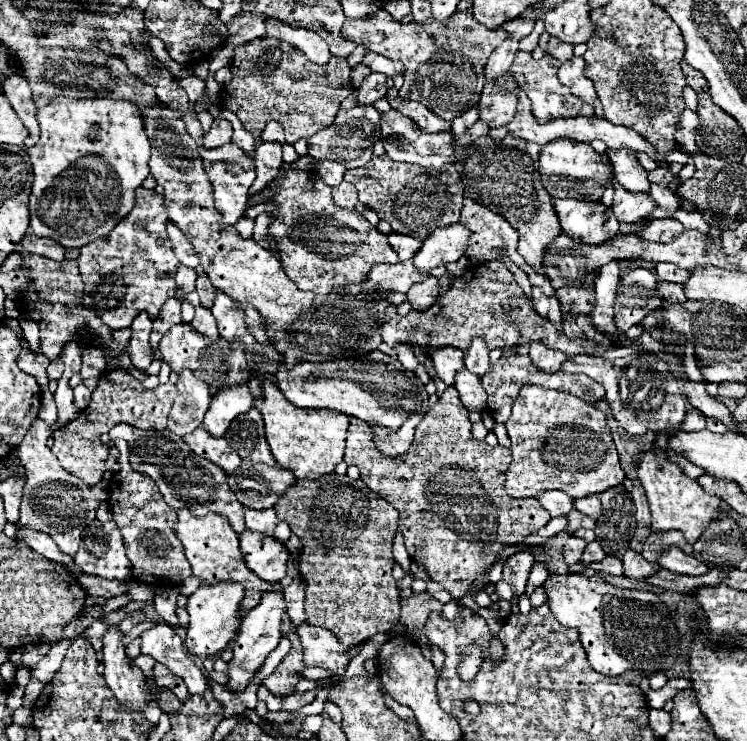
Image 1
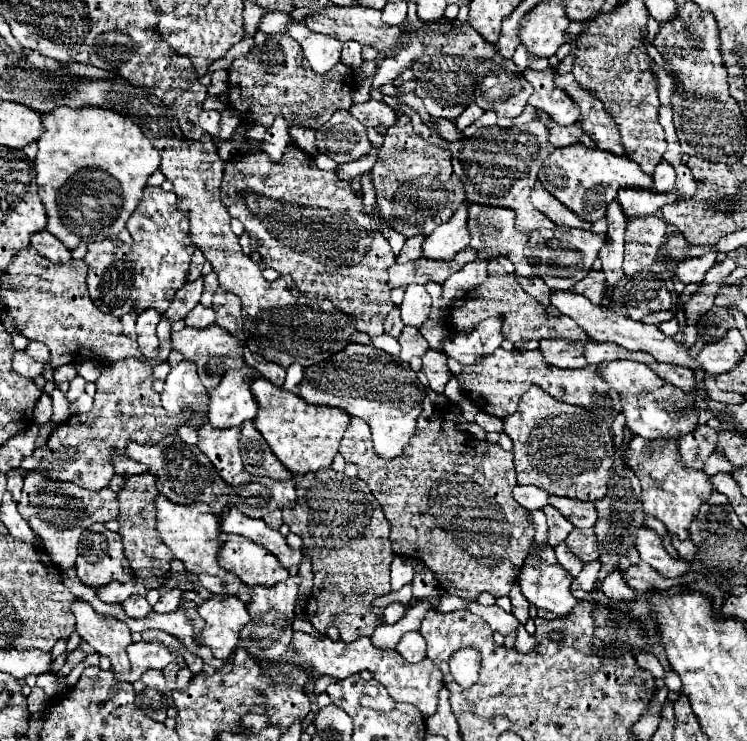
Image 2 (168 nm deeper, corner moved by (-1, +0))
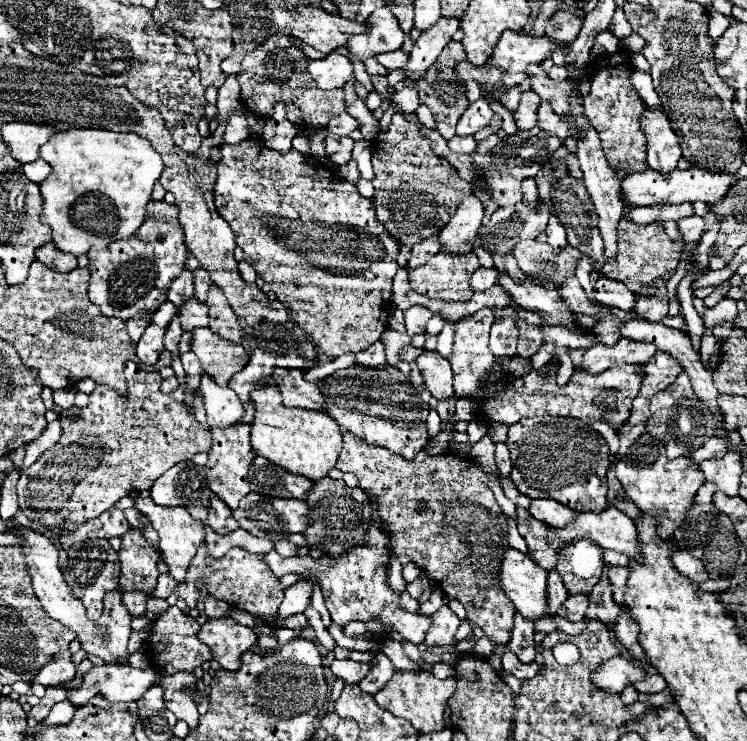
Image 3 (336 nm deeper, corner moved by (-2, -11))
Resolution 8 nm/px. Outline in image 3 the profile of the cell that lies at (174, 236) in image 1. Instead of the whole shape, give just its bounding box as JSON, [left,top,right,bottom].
[167,271,193,307]

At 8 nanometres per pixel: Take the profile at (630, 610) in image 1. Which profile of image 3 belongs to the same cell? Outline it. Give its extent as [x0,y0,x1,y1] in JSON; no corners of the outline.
[499,549,547,619]

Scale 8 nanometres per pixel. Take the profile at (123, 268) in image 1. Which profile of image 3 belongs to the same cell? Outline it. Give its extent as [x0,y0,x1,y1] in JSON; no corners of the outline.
[89,201,189,321]

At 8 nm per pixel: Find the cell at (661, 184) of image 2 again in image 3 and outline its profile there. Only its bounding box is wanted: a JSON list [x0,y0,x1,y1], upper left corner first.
[641,105,681,171]

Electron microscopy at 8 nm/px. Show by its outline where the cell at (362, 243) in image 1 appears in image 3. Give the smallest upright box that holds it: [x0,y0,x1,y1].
[215,139,399,357]

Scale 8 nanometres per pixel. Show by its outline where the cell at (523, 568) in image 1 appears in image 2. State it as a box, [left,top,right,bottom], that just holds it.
[510,582,528,624]

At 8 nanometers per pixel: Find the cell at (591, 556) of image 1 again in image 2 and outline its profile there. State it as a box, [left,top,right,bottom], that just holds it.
[572,560,602,600]

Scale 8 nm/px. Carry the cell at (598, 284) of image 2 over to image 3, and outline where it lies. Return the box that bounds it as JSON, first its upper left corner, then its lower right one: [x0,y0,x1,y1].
[593,277,635,311]

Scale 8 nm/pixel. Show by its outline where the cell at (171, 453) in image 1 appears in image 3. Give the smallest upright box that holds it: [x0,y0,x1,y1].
[151,461,211,521]

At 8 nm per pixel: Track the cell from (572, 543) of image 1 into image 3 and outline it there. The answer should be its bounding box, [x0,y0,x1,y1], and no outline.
[547,569,569,615]

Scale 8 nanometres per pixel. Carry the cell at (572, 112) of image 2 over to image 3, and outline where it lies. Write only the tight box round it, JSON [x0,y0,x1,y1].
[537,103,569,141]

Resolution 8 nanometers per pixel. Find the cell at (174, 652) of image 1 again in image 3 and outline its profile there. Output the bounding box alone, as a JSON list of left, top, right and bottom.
[67,665,159,707]

